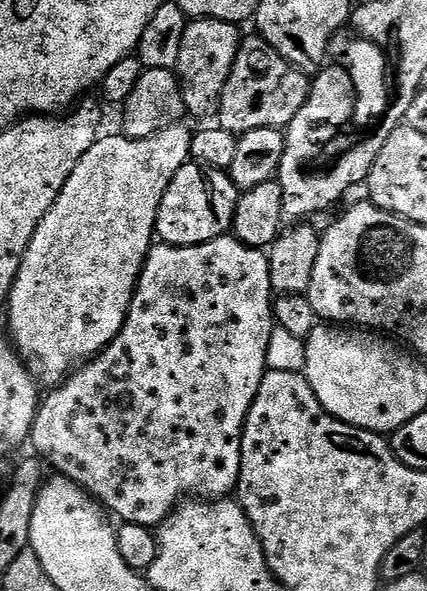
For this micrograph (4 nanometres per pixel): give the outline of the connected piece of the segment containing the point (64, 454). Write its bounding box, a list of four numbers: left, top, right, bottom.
[30,233,274,529]

